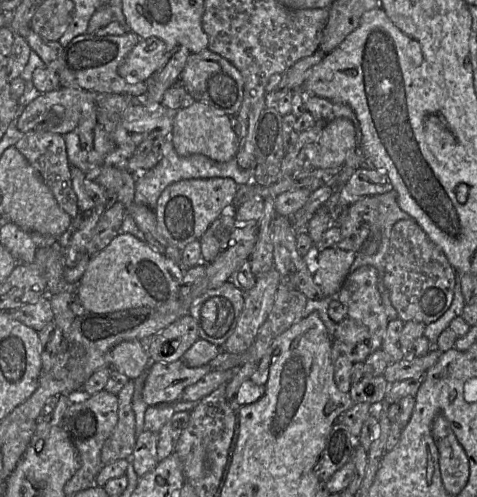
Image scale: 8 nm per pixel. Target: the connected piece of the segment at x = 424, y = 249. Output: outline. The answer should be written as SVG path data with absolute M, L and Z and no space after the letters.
M401 219L393 225L385 256L384 284L400 320L425 325L438 320L452 304L455 274L443 251L414 219Z

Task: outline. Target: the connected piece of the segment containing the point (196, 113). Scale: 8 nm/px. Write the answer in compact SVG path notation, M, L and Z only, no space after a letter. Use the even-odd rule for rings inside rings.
M189 101L186 106L173 112L173 126L169 136L178 155L202 154L217 162L227 162L234 158L239 140L232 129L230 116L216 112L200 101Z

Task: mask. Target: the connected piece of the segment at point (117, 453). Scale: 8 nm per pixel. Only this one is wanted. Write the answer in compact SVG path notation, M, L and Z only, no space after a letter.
M134 380L118 393L118 422L111 436L101 449L101 462L105 466L120 459L130 459L136 445L135 414L132 400L135 390Z

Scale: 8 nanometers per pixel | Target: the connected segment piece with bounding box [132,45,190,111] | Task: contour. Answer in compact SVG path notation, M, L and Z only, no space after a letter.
M177 45L168 50L157 70L145 81L146 92L132 99L137 99L148 111L154 111L162 105L165 91L179 82L189 54L190 51L184 45Z

